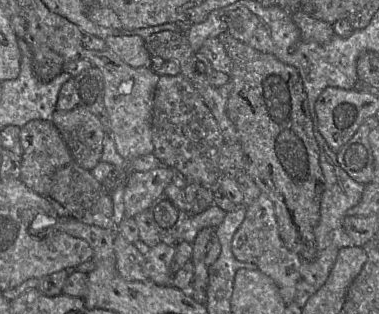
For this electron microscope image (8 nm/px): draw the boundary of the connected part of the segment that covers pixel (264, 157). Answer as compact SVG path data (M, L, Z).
M228 33L218 36L232 61L230 79L233 89L227 98L226 113L236 127L244 154L244 173L257 184L273 203L278 231L284 245L302 261L316 258L314 229L320 219L320 202L325 180L319 162L319 148L314 136L308 98L298 70L279 61L274 55L260 52Z

